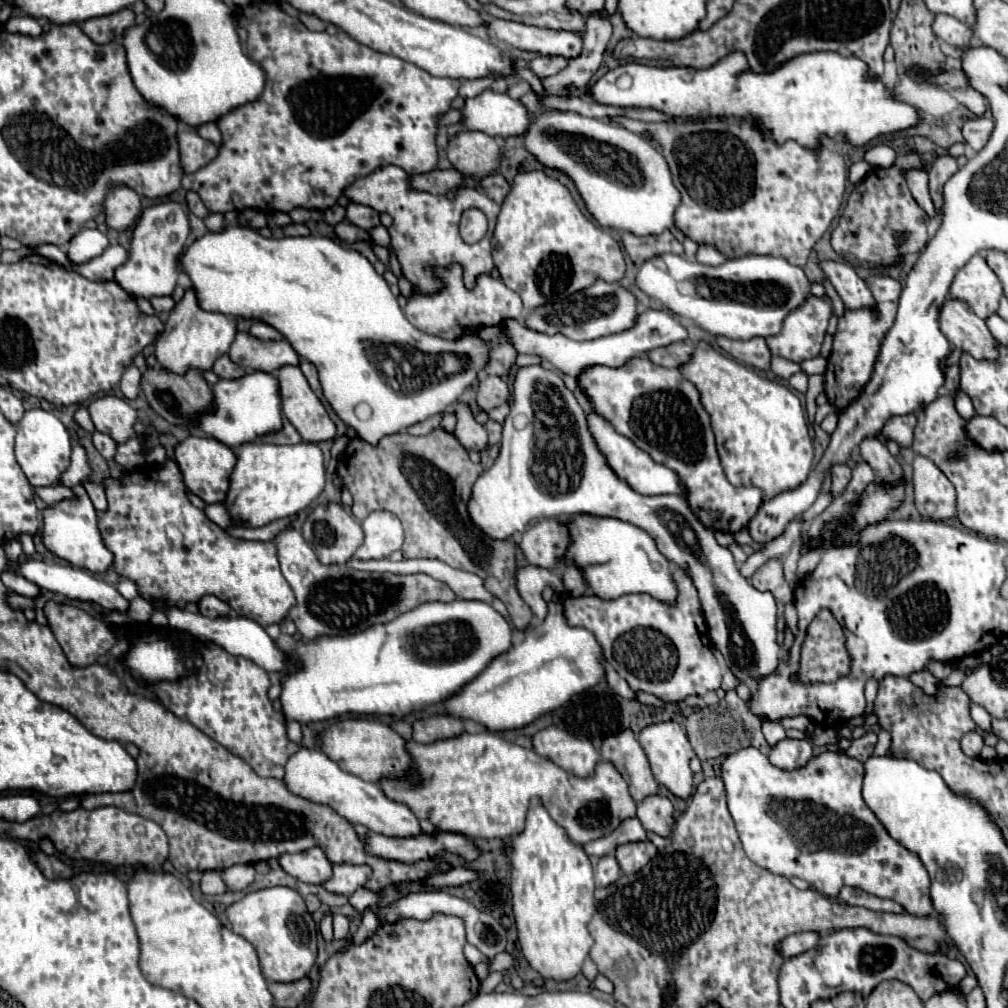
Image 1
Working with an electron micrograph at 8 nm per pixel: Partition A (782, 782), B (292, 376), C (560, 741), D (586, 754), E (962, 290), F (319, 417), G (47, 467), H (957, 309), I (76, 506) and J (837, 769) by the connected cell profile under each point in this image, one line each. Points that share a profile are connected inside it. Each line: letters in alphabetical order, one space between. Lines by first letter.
A J
B F
C D
E
G
H
I

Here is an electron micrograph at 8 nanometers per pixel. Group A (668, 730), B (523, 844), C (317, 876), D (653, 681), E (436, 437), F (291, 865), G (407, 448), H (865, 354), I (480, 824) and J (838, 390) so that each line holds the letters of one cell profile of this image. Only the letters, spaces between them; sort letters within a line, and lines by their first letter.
A
B
C F
D
E G
H J
I

